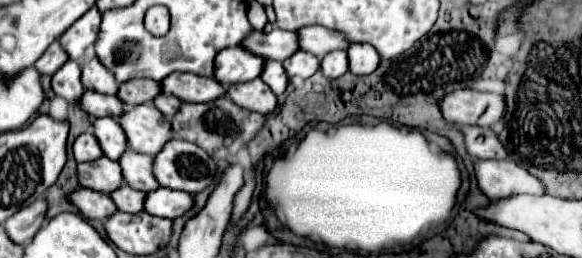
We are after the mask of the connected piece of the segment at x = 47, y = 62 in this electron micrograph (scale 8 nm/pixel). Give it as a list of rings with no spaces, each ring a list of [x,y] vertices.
[[[54,41],[54,43],[44,51],[44,55],[34,63],[34,67],[38,69],[40,75],[54,75],[66,61],[68,61],[66,51],[60,47],[58,41]]]

